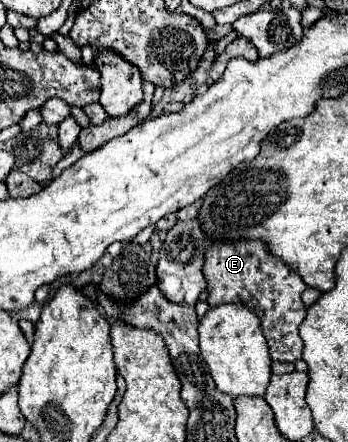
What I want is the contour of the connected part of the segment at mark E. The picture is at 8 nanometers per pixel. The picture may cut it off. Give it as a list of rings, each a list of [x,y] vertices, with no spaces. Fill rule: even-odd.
[[[223,242],[207,248],[203,272],[207,278],[207,302],[211,308],[227,302],[245,304],[259,316],[273,360],[295,362],[301,358],[303,342],[297,330],[307,312],[301,300],[307,284],[299,278],[299,274],[295,274],[295,270],[287,270],[283,262],[271,258],[263,250],[263,242]]]

